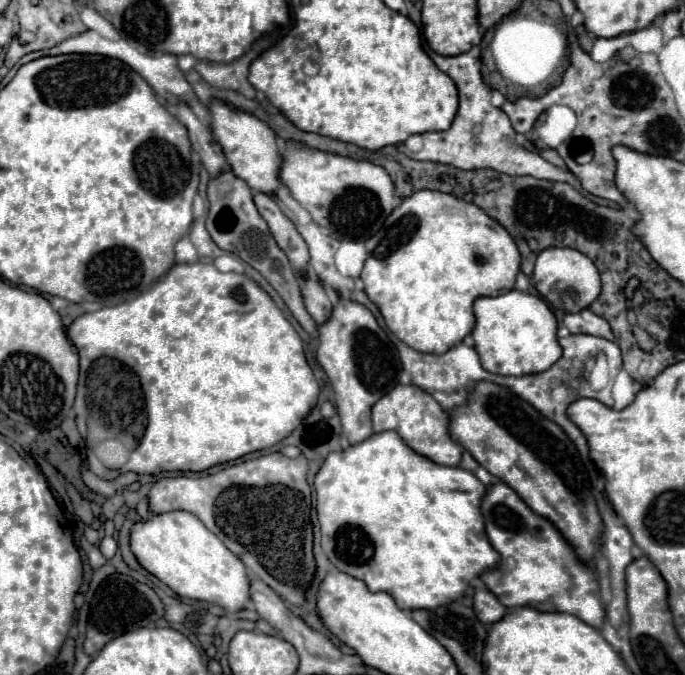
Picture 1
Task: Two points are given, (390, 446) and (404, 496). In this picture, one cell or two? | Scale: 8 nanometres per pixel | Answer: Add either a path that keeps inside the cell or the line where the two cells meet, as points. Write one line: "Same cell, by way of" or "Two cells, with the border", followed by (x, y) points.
Same cell, by way of (400, 449), (394, 483)

